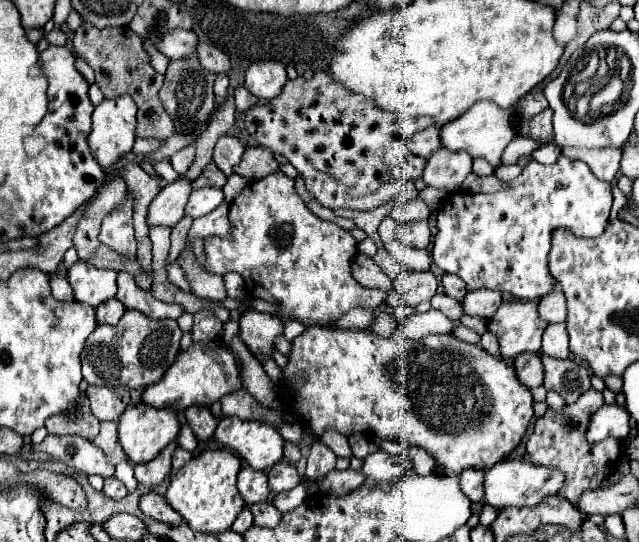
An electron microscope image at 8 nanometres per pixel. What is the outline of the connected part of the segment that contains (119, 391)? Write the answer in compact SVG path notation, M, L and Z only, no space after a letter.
M88 387L88 399L100 423L118 421L120 413L130 405L130 393L124 387Z

